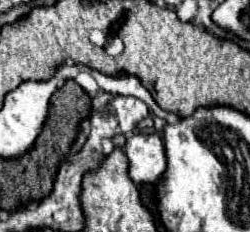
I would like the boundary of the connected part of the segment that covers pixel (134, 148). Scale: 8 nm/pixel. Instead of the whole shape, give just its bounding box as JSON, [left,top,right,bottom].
[125,134,167,184]

